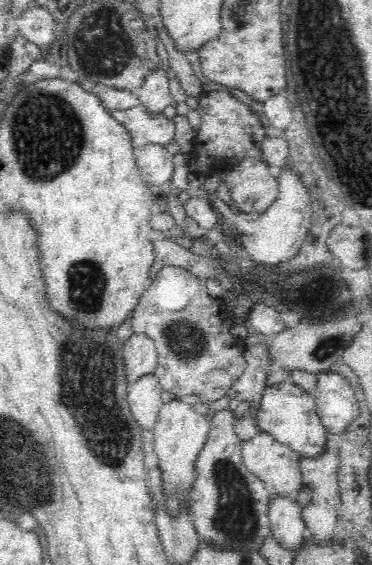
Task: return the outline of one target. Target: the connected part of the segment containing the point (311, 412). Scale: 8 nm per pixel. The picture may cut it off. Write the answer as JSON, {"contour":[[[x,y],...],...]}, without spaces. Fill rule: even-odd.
{"contour":[[[291,379],[266,387],[258,418],[260,429],[273,435],[276,441],[285,445],[294,454],[300,455],[300,458],[316,459],[326,452],[326,436],[329,433],[316,414],[314,396],[312,392],[305,391]]]}

